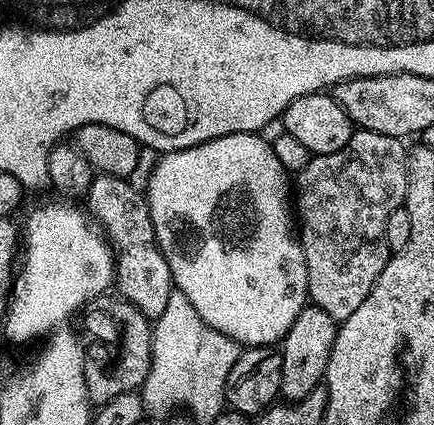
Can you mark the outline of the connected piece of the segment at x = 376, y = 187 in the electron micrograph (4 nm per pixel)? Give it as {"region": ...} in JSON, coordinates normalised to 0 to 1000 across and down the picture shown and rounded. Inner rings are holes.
{"region":[[[823,304],[790,351],[724,365],[696,402],[682,405],[680,515],[707,614],[712,704],[719,720],[744,727],[765,751],[809,746],[846,708],[846,689],[855,689],[896,612],[901,593],[887,565],[892,511],[929,485],[938,454],[938,346],[924,336],[931,334],[910,318]]]}

